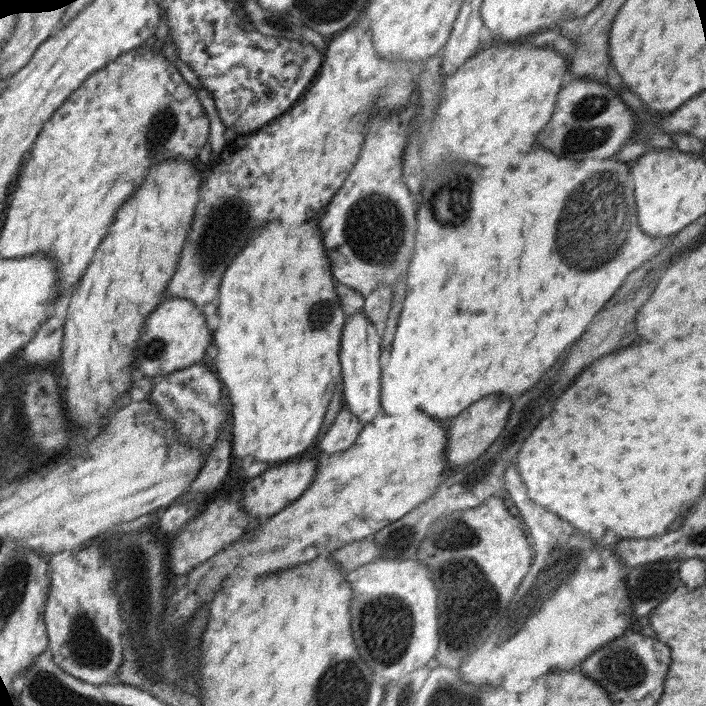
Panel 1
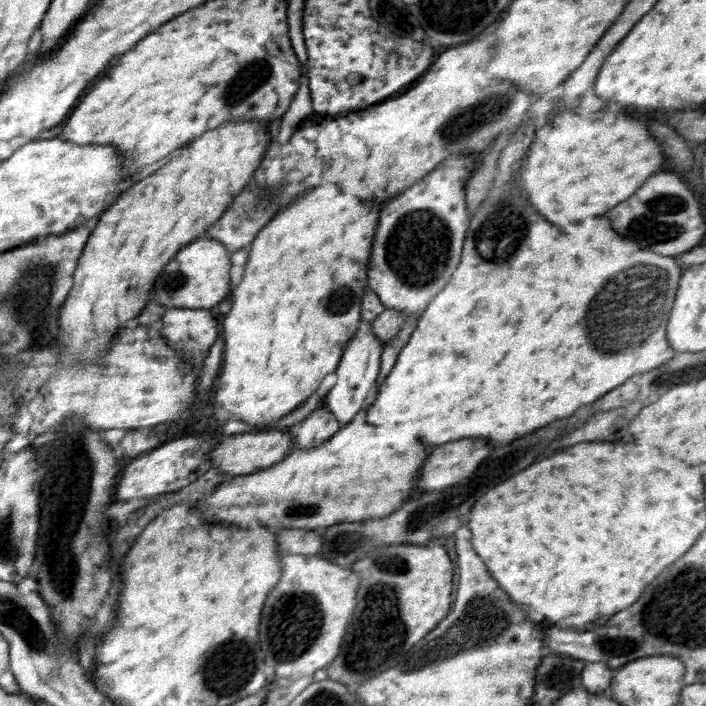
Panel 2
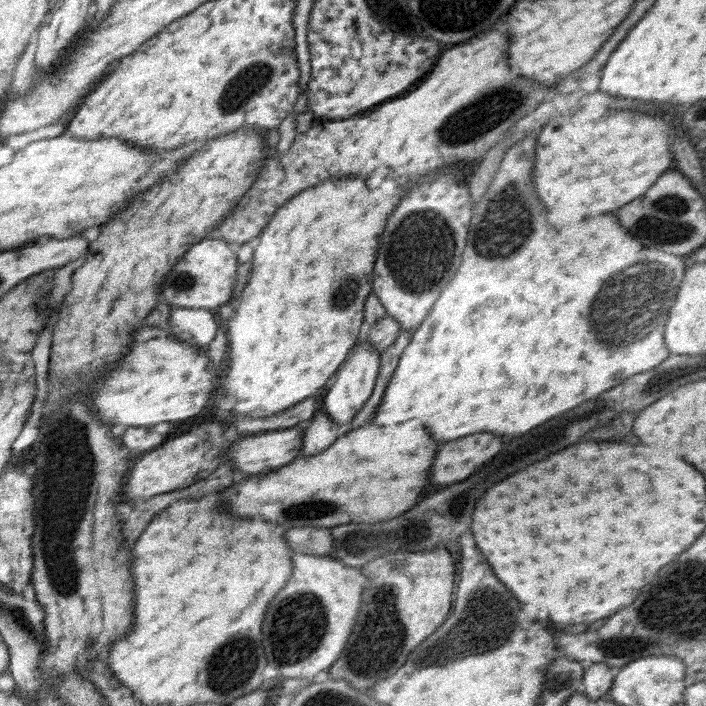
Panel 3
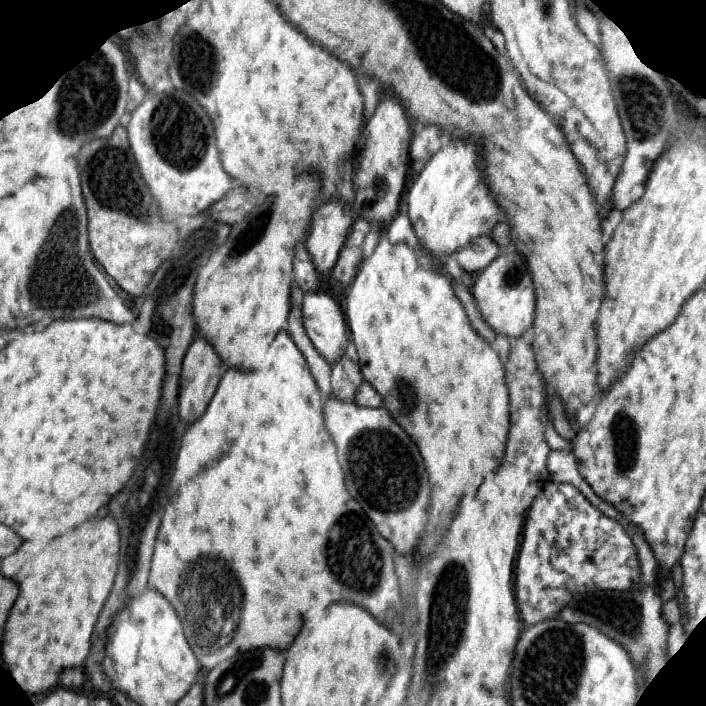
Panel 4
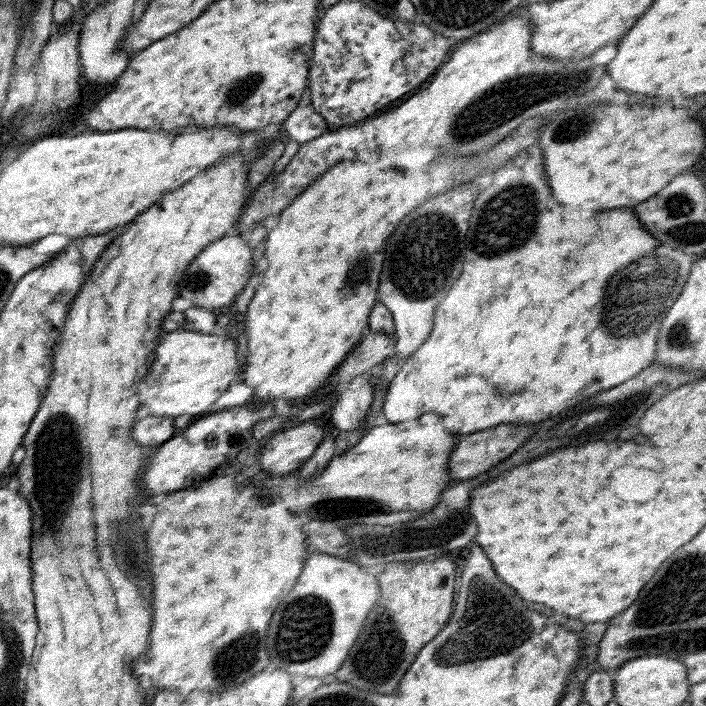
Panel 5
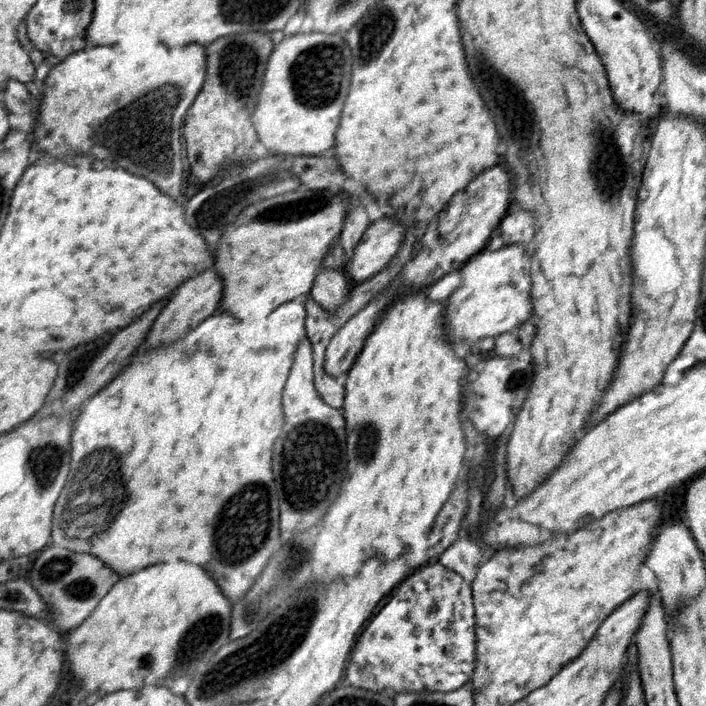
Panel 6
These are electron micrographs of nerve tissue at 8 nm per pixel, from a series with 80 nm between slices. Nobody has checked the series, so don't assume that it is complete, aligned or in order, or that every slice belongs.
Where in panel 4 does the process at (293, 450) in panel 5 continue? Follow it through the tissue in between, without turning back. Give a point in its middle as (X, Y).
(328, 226)

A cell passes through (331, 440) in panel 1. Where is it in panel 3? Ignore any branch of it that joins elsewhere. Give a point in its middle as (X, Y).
(319, 436)

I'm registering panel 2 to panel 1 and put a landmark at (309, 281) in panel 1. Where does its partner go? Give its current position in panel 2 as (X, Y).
(337, 270)

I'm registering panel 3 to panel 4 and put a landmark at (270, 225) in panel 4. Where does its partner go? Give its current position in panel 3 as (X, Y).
(310, 499)

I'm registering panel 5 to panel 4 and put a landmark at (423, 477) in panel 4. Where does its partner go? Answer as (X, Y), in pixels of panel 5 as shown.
(402, 219)

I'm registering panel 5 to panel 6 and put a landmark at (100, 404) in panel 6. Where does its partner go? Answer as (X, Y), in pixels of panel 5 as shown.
(610, 377)

